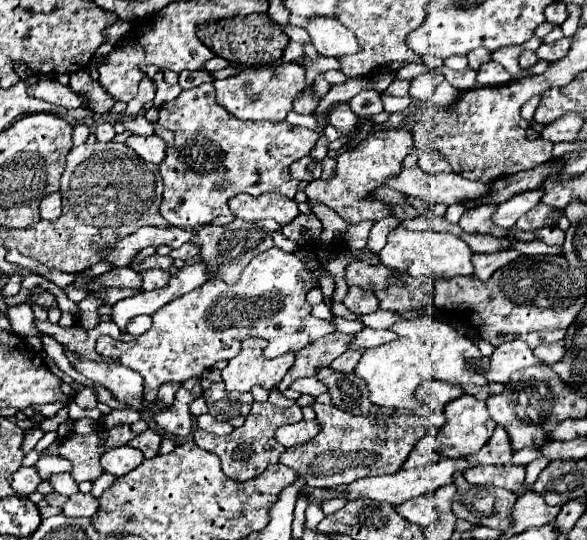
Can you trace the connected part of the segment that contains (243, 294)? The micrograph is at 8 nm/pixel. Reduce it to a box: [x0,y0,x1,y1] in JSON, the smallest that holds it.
[95,248,333,402]

